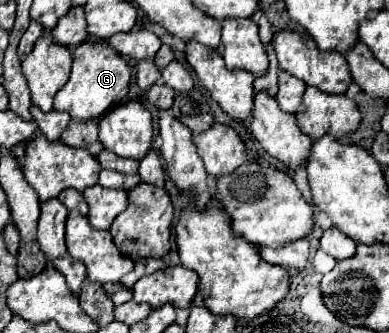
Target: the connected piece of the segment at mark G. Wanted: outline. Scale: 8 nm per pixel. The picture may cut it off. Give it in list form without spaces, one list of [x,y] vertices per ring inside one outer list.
[[[107,41],[77,45],[73,49],[71,77],[55,95],[53,107],[57,111],[43,113],[39,107],[31,107],[31,115],[37,121],[39,129],[45,133],[45,137],[49,141],[57,141],[59,135],[65,131],[69,119],[75,119],[75,121],[97,119],[107,109],[119,105],[129,91],[129,81],[131,81],[131,67],[127,65],[127,61],[113,47],[107,45]]]

